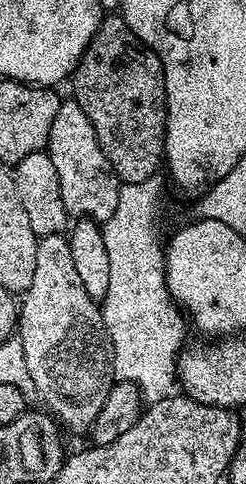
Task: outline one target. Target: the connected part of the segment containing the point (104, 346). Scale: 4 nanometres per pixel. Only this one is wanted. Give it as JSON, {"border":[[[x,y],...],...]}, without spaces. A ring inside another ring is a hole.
{"border":[[[52,234],[41,238],[35,256],[35,276],[31,288],[19,302],[19,341],[22,346],[32,389],[46,402],[48,409],[64,425],[73,430],[92,431],[93,422],[103,412],[109,399],[109,388],[115,379],[111,373],[111,347],[107,341],[105,321],[98,299],[93,298],[75,272],[75,260],[71,260],[71,248],[65,234]]]}

